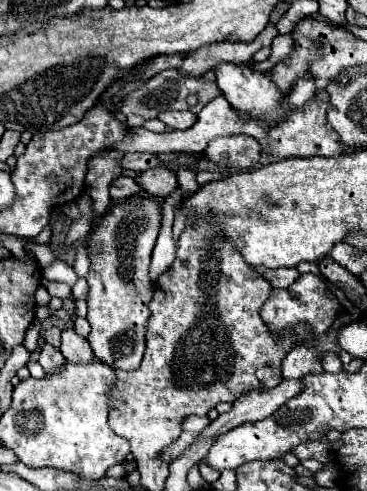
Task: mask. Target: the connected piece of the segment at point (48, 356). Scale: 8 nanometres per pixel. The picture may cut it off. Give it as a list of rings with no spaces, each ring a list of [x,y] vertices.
[[[43,344],[41,354],[39,354],[39,364],[43,366],[43,370],[47,374],[53,374],[55,370],[59,370],[63,366],[63,362],[65,362],[65,358],[59,348],[55,348],[51,344]]]

